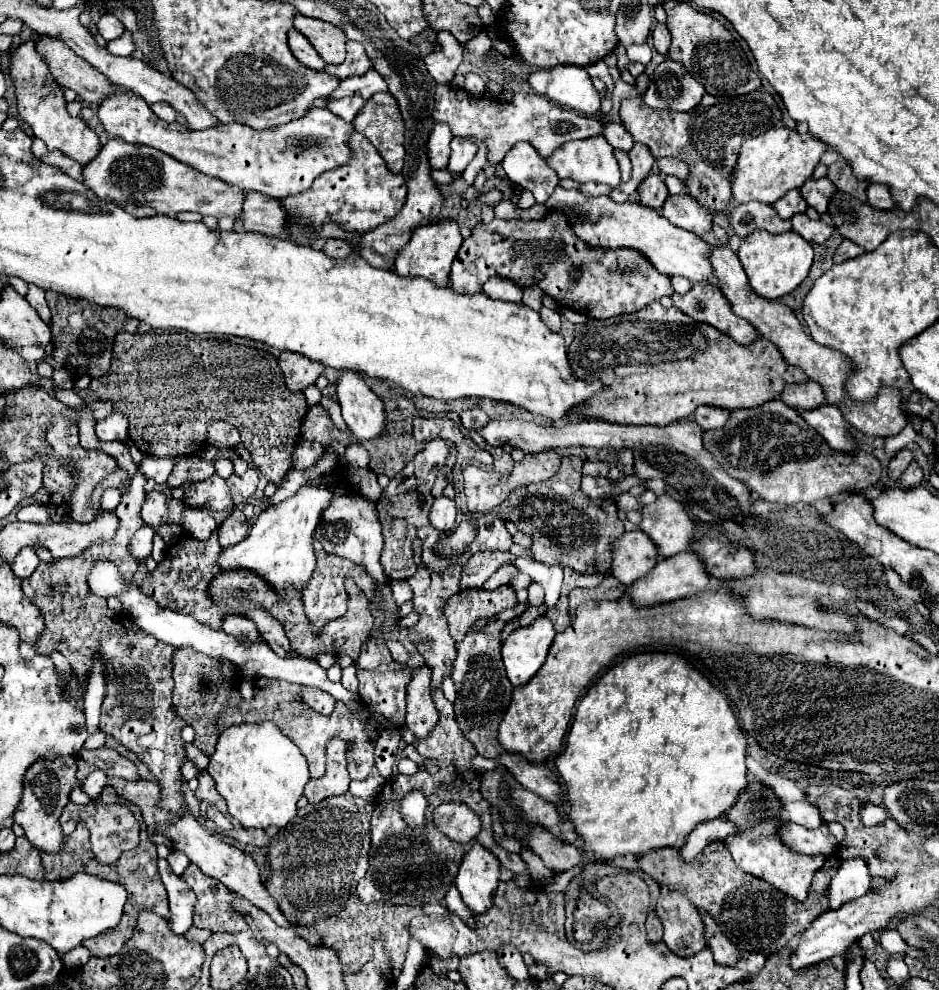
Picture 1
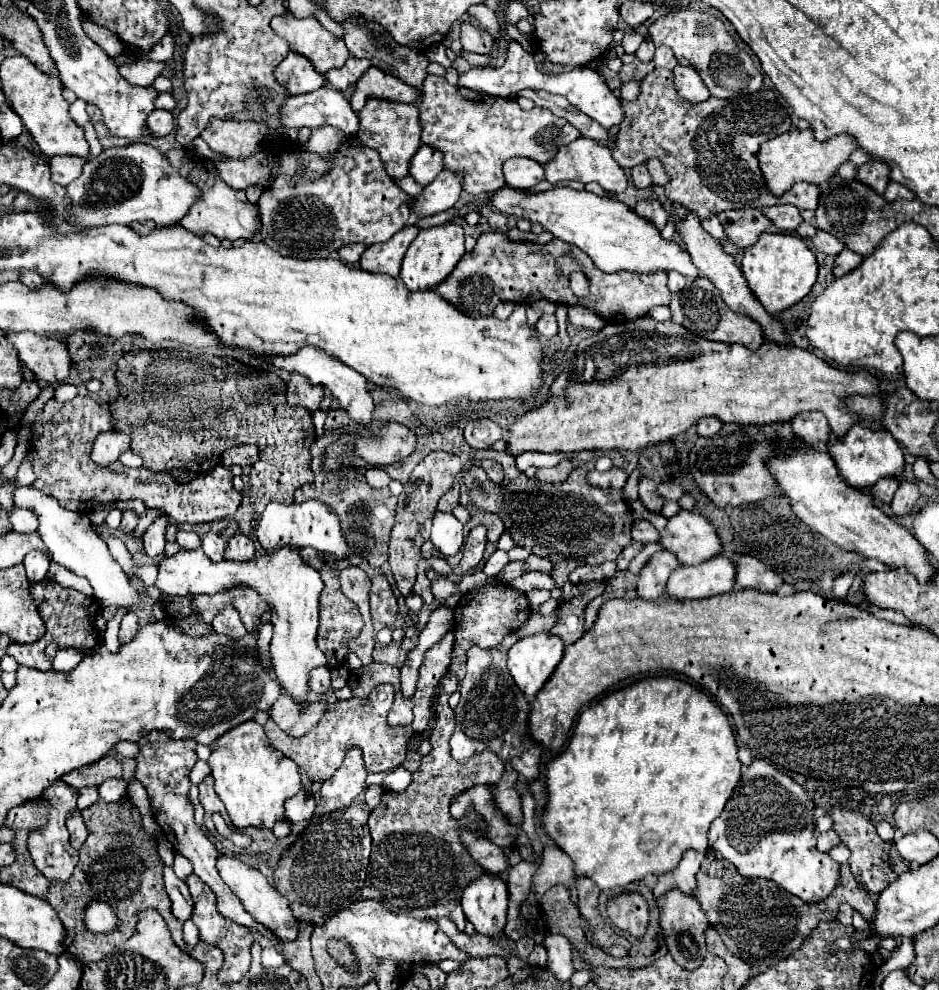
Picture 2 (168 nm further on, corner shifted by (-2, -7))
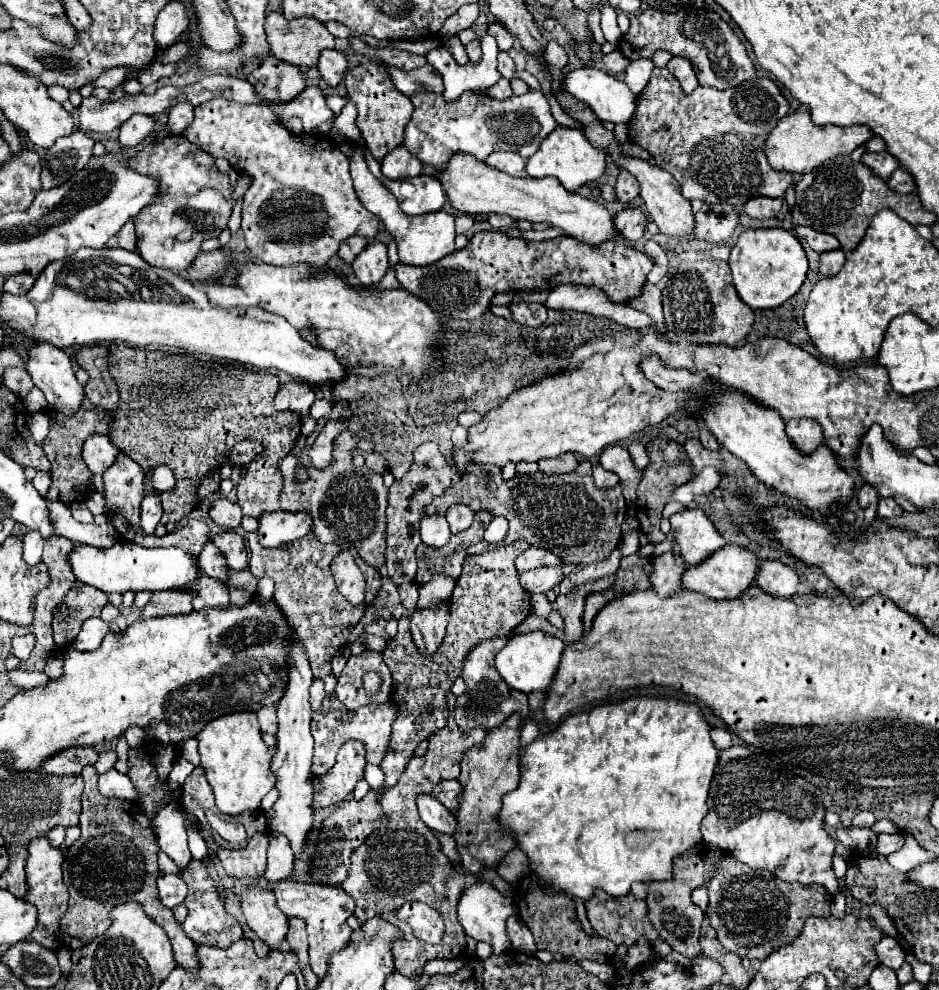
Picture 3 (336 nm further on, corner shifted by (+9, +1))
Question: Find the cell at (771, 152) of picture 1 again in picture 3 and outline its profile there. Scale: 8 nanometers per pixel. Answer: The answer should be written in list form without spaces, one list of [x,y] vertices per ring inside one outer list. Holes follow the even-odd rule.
[[[797,110],[779,120],[771,136],[767,138],[767,160],[773,168],[787,170],[791,174],[805,174],[823,164],[823,160],[837,154],[851,154],[855,148],[863,146],[873,138],[873,132],[867,126],[817,126],[811,120],[807,110]]]

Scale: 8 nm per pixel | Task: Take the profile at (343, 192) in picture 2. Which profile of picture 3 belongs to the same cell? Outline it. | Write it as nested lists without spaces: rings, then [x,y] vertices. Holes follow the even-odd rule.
[[[211,98],[203,104],[199,104],[195,108],[195,120],[181,132],[181,136],[185,136],[191,144],[195,144],[197,148],[209,152],[211,156],[215,158],[225,158],[235,170],[243,172],[249,176],[249,190],[245,192],[243,196],[243,220],[241,220],[241,230],[245,232],[245,242],[247,242],[247,248],[249,252],[253,254],[253,258],[257,262],[267,262],[267,264],[275,264],[275,266],[295,266],[295,264],[307,264],[309,266],[309,272],[311,274],[325,274],[329,272],[329,260],[331,256],[337,254],[339,246],[343,240],[347,240],[349,236],[367,236],[367,238],[373,238],[379,230],[379,220],[375,220],[371,216],[371,212],[367,212],[363,206],[359,206],[359,198],[355,196],[355,190],[353,190],[353,184],[351,184],[351,176],[349,176],[349,160],[347,156],[323,134],[295,134],[295,136],[289,136],[287,130],[283,128],[283,124],[279,124],[279,120],[273,118],[273,112],[271,108],[263,106],[263,104],[239,104],[231,98]]]

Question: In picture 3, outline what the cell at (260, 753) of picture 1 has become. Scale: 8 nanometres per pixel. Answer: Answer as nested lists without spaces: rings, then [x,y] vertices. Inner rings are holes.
[[[255,712],[225,714],[207,724],[207,728],[203,728],[195,738],[199,742],[201,766],[215,792],[217,808],[231,816],[259,808],[261,798],[275,786],[275,776],[269,770],[273,752],[261,738]]]

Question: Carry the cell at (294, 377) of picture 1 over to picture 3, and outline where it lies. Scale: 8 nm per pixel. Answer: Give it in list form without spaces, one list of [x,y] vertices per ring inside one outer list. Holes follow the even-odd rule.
[[[295,384],[295,390],[287,390],[281,386],[281,390],[275,396],[275,408],[279,412],[291,410],[299,416],[309,416],[309,408],[315,402],[315,392],[309,384]]]

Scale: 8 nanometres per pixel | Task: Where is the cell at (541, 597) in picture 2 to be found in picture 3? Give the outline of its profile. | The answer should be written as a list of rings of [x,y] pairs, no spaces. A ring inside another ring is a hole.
[[[531,594],[531,604],[533,604],[531,612],[535,612],[537,616],[549,616],[551,604],[543,594]]]

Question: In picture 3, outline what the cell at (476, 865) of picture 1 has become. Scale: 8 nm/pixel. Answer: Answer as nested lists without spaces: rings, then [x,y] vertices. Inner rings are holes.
[[[487,882],[471,884],[469,888],[463,890],[463,896],[459,900],[459,922],[461,922],[463,930],[465,930],[465,934],[471,936],[475,942],[489,942],[493,946],[495,954],[503,954],[511,946],[507,930],[505,930],[505,922],[507,922],[507,918],[511,914],[515,914],[513,900],[499,894]]]

